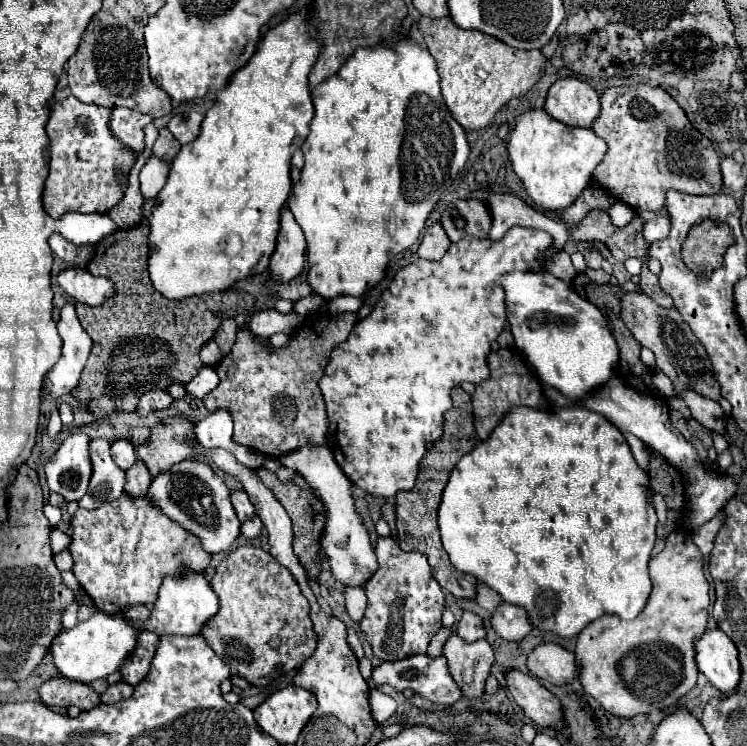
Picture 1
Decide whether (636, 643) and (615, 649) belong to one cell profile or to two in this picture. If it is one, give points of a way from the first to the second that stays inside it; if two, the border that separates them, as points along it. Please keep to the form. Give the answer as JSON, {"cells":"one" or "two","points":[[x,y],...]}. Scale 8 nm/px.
{"cells":"one","points":[[626,646]]}

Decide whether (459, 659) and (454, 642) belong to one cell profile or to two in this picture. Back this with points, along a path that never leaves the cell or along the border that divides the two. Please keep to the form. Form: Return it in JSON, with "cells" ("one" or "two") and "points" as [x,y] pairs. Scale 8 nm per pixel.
{"cells":"one","points":[[460,651]]}

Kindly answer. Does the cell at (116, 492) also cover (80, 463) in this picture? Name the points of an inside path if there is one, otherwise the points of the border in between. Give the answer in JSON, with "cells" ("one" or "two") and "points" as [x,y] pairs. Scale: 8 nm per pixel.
{"cells":"two","points":[[78,501],[80,501],[82,499],[82,496],[86,494],[92,477],[92,463],[89,457],[89,443],[91,440]]}

